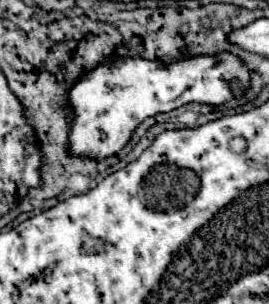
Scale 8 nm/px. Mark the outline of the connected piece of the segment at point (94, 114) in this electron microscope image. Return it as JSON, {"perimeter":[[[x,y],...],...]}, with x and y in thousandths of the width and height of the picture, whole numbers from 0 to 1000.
{"perimeter":[[[442,148],[428,174],[353,214],[346,227],[309,227],[286,266],[249,299],[249,359],[264,372],[264,424],[257,424],[257,510],[271,516],[353,516],[375,530],[442,503],[502,438],[509,411],[546,385],[584,372],[628,372],[695,339],[762,339],[814,352],[851,326],[911,313],[933,286],[933,234],[911,201],[866,174],[807,174],[807,181],[703,181],[695,194],[658,201],[554,201],[524,188],[494,188],[465,148]]]}

